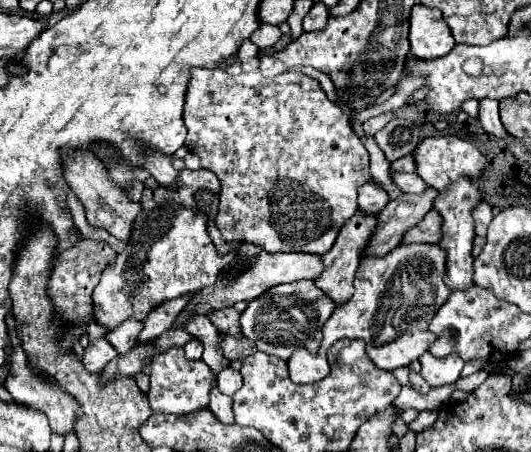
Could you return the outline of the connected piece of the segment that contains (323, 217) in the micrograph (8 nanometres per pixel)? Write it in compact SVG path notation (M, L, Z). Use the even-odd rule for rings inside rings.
M249 39L243 41L243 45L239 47L239 53L235 57L229 57L227 61L223 61L219 67L213 69L205 69L205 67L193 67L189 71L189 81L187 81L187 93L185 93L185 105L183 105L183 119L185 119L185 127L187 127L187 139L185 139L185 147L199 155L201 159L201 167L207 171L213 171L219 181L221 181L221 197L219 197L219 211L215 215L215 225L221 231L223 239L233 243L233 241L247 241L253 245L263 247L269 253L315 253L315 255L325 255L327 249L333 247L337 233L341 229L341 225L359 209L357 207L357 189L371 179L369 175L369 151L363 147L363 143L359 141L359 137L355 135L355 131L351 129L349 123L349 115L335 103L331 103L325 95L325 91L321 89L321 83L317 79L311 79L307 75L301 73L281 73L279 77L267 79L262 77L260 70L260 59L257 58L257 47L255 43L251 43ZM239 61L243 71L233 77L227 73L227 69Z

